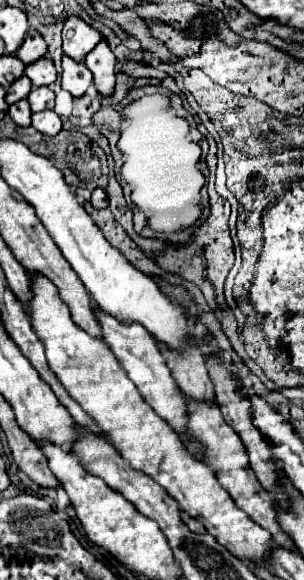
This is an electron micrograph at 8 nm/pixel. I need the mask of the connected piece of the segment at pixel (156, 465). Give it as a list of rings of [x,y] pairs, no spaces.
[[[29,275],[33,297],[27,303],[27,315],[31,327],[45,347],[45,355],[51,371],[57,375],[67,393],[83,407],[83,411],[97,423],[107,435],[107,441],[123,455],[129,467],[155,479],[183,511],[201,521],[221,545],[225,545],[239,559],[263,561],[273,547],[269,531],[251,521],[241,509],[235,507],[229,493],[217,483],[215,473],[199,459],[195,459],[173,427],[161,419],[151,405],[141,397],[137,387],[129,383],[125,371],[121,371],[117,359],[103,339],[91,337],[69,315],[65,303],[57,295],[57,287],[43,275]]]

